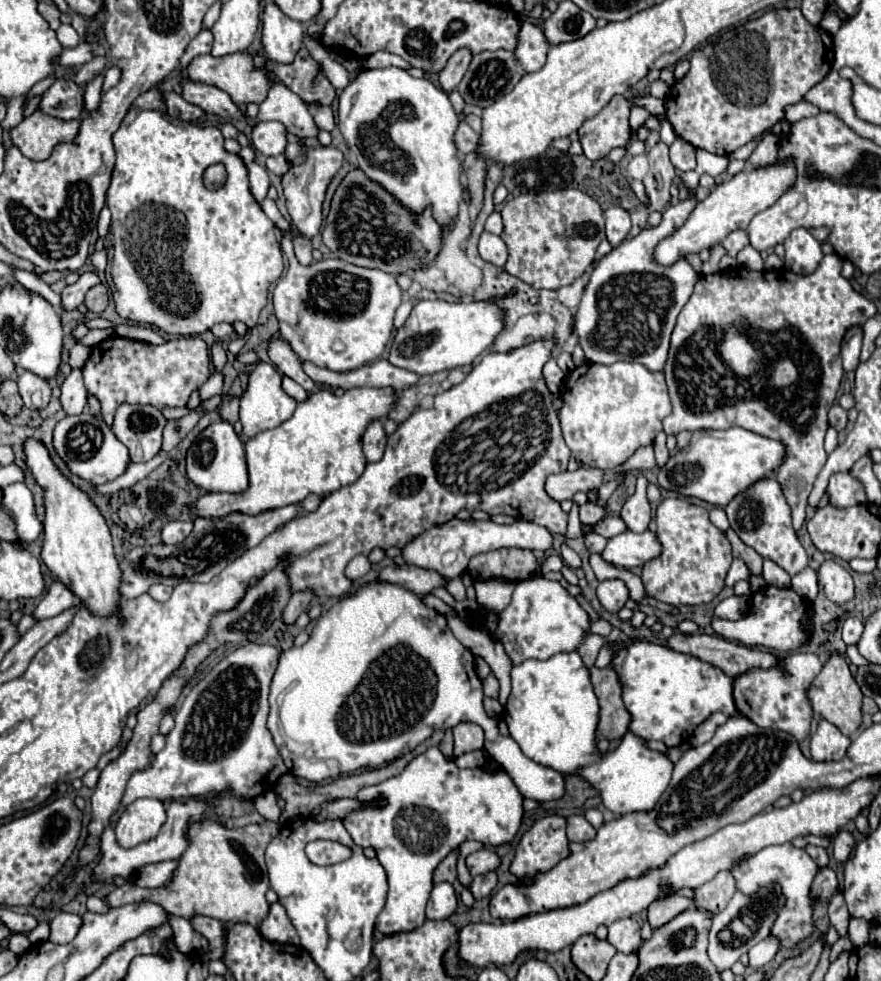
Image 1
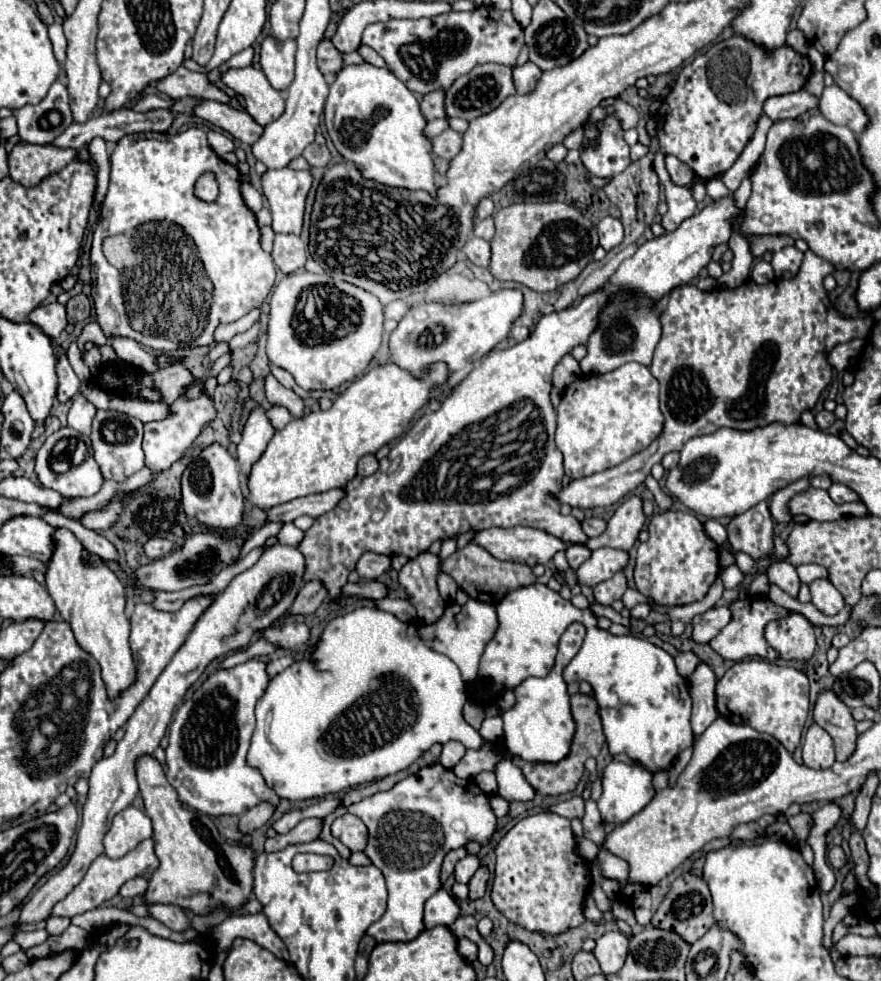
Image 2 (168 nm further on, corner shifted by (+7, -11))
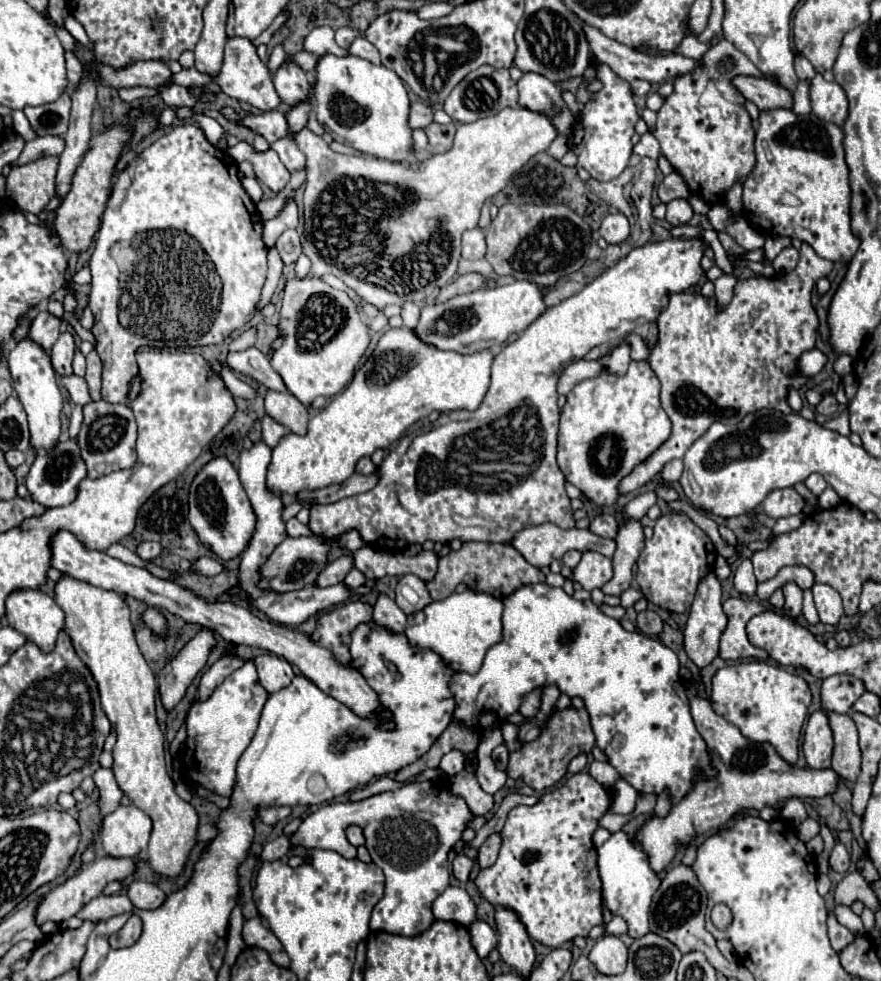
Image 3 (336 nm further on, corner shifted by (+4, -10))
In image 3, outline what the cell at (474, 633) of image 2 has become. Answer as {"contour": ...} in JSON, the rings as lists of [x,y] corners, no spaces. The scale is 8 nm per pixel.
{"contour":[[[478,591],[452,593],[446,599],[432,601],[422,611],[408,617],[406,639],[412,647],[436,653],[450,669],[476,673],[486,651],[502,639],[502,601]]]}

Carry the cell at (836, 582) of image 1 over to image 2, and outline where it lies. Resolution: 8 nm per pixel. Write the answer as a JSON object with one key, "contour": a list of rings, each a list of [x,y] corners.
{"contour":[[[819,578],[819,580],[813,580],[809,584],[811,588],[811,596],[813,596],[813,604],[827,616],[833,616],[833,614],[839,614],[843,608],[845,608],[845,600],[841,596],[841,592],[827,580],[827,578]]]}

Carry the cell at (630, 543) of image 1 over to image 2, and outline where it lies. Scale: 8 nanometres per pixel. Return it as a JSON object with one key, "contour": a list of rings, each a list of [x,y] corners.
{"contour":[[[615,548],[593,550],[591,558],[577,568],[577,578],[581,584],[597,586],[599,582],[609,580],[615,572],[625,570],[629,564],[629,554]]]}

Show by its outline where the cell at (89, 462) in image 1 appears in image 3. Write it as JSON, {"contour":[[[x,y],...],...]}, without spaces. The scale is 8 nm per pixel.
{"contour":[[[68,439],[66,443],[58,443],[54,451],[46,451],[46,455],[36,455],[36,461],[30,467],[24,485],[28,489],[30,499],[40,503],[42,507],[62,507],[74,501],[76,487],[84,477],[86,477],[86,465],[82,463],[78,445],[74,439]]]}

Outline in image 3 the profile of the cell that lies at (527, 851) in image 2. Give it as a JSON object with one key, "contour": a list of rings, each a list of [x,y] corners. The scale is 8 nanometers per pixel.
{"contour":[[[580,771],[566,779],[566,783],[554,791],[544,793],[536,805],[518,805],[508,813],[502,829],[502,849],[496,863],[482,869],[474,883],[482,897],[494,907],[510,907],[520,915],[532,939],[552,949],[570,941],[572,937],[588,937],[594,925],[602,925],[602,883],[596,867],[596,847],[592,835],[598,829],[598,819],[610,809],[612,791],[602,787],[588,773]]]}

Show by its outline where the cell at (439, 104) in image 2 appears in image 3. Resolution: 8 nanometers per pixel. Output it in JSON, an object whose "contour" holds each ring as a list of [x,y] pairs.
{"contour":[[[412,103],[410,117],[408,117],[410,129],[422,129],[422,127],[426,127],[426,123],[432,123],[432,109],[422,103]]]}

